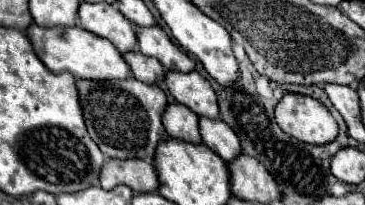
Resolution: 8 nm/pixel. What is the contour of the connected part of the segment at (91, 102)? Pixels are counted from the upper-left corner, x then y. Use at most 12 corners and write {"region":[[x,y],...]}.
{"region":[[80,80],[90,138],[108,158],[154,162],[166,138],[156,84]]}

